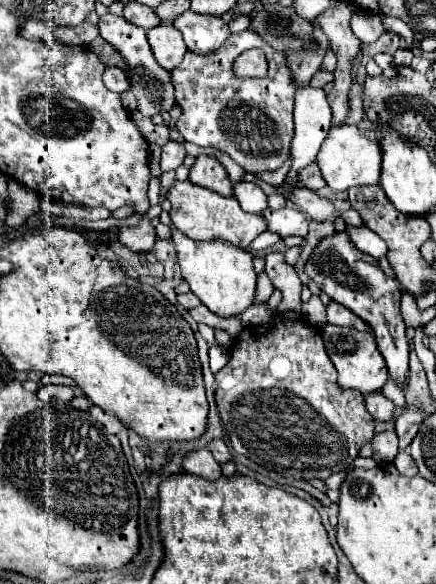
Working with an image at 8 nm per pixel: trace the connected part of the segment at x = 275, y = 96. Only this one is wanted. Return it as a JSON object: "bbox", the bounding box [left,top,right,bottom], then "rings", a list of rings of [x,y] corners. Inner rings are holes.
{"bbox":[171,30,293,174],"rings":[[[251,30],[231,34],[225,46],[207,56],[187,52],[183,62],[171,70],[171,78],[175,100],[183,110],[177,130],[187,142],[227,152],[251,174],[277,170],[289,158],[293,138],[293,78],[285,64],[285,54],[275,52],[257,34]],[[249,48],[261,48],[265,52],[269,64],[265,78],[235,76],[233,60]]]}

